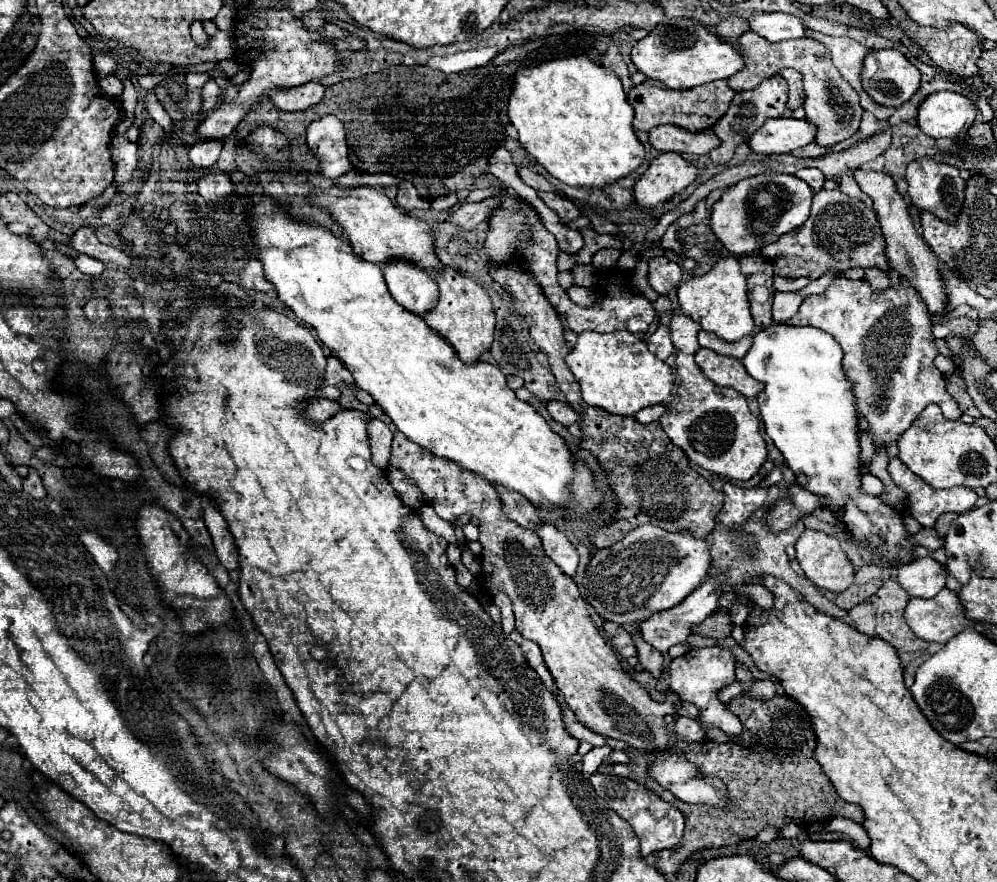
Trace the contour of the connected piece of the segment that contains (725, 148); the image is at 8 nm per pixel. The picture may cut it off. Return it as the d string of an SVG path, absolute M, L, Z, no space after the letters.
M780 75L764 79L752 91L736 93L730 103L728 115L724 115L724 119L720 119L720 123L716 123L716 135L722 139L722 145L718 149L714 149L710 155L712 157L730 157L730 151L734 151L734 147L746 143L748 137L752 135L752 131L756 131L766 119L782 117L782 113L786 109L786 99L788 99L788 85Z

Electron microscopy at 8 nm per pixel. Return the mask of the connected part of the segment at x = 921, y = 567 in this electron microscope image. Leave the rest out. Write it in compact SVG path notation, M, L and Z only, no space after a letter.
M922 557L898 567L898 581L912 597L932 597L946 587L946 573L932 557Z

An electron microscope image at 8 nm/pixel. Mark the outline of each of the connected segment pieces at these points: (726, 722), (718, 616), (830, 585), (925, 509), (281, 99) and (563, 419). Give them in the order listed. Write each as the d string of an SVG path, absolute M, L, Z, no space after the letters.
M704 647L704 649L690 649L686 655L672 659L670 663L670 687L678 693L684 701L696 703L700 709L700 721L704 725L716 725L724 729L728 735L740 735L742 723L736 715L732 715L718 699L718 693L728 687L734 679L736 659L730 649L722 647Z
M714 613L694 627L694 633L702 637L716 637L716 639L730 635L730 631L732 631L732 621L728 613Z
M804 531L796 541L796 559L804 575L820 589L842 593L852 585L854 569L836 537Z
M896 457L890 459L888 471L898 487L902 487L908 495L910 503L910 515L922 525L922 527L934 527L936 519L946 513L964 513L970 511L978 499L978 495L972 489L966 487L952 487L952 489L932 489L922 479L916 479L912 471L908 471Z
M308 81L298 87L270 91L270 99L274 105L280 105L282 109L290 109L287 110L288 112L303 111L310 105L316 105L322 99L324 91L326 91L324 85L320 85L316 81Z
M550 401L546 407L548 407L548 413L552 415L552 419L566 427L572 425L574 421L578 421L578 413L564 401Z

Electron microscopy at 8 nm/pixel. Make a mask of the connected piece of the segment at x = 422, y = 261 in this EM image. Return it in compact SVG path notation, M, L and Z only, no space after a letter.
M332 185L326 193L320 193L320 189L314 189L314 195L310 197L310 201L330 211L334 221L348 233L354 253L364 261L382 265L394 259L404 259L404 261L416 263L424 271L434 271L434 273L442 271L442 263L434 251L432 229L424 221L396 209L380 189L374 189L374 187L342 189L338 185Z

